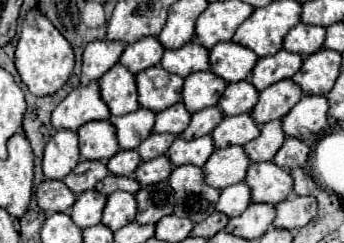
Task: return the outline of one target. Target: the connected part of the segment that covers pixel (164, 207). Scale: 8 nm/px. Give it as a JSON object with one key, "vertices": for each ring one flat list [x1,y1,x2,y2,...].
{"vertices":[[161,181,157,185,143,187,135,193,137,197,137,223,157,223,161,217,171,215,175,207,175,191,171,191,171,185,167,181]]}

